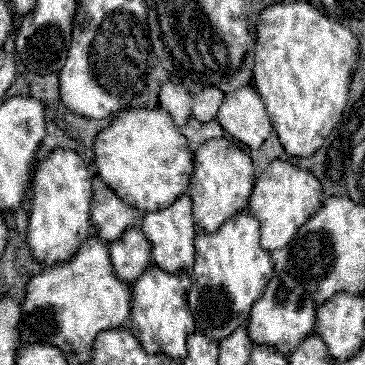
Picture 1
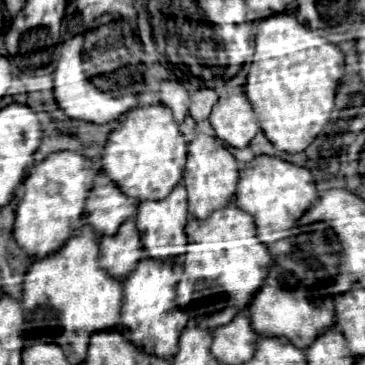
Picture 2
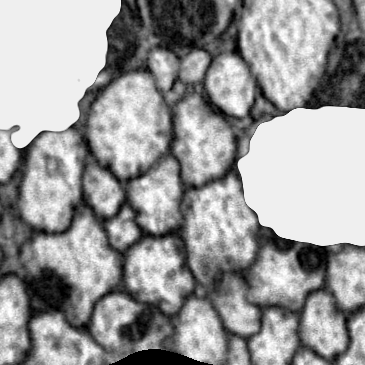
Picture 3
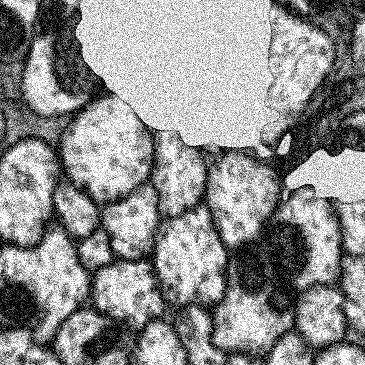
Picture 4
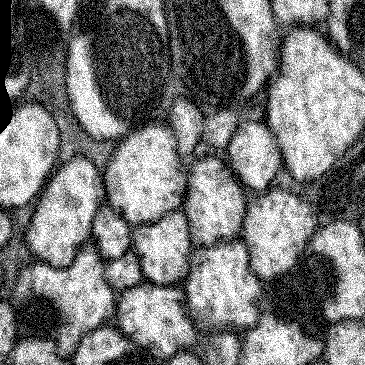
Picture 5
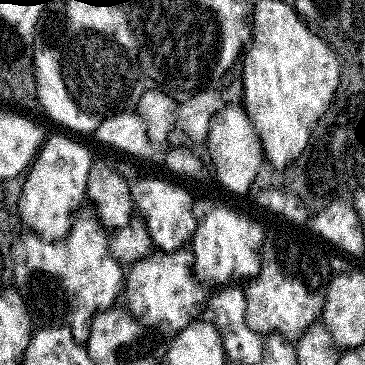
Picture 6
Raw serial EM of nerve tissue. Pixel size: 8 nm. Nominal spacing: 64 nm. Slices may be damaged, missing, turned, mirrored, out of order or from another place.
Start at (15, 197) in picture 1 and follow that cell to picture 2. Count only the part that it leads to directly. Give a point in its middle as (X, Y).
(0, 151)

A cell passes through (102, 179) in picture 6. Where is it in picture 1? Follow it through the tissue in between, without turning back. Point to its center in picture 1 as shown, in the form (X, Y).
(111, 215)

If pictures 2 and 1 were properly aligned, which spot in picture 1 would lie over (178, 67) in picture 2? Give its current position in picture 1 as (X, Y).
(179, 63)

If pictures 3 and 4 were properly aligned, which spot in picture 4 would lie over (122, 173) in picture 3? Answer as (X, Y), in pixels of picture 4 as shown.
(100, 197)

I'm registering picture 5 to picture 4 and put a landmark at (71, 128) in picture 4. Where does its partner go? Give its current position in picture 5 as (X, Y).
(116, 157)

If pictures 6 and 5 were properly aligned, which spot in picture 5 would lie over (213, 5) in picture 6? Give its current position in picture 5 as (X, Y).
(242, 34)

